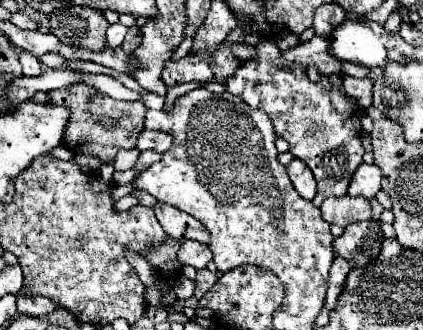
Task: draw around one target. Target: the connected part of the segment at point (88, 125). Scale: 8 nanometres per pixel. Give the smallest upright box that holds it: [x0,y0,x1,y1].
[49,83,147,163]

